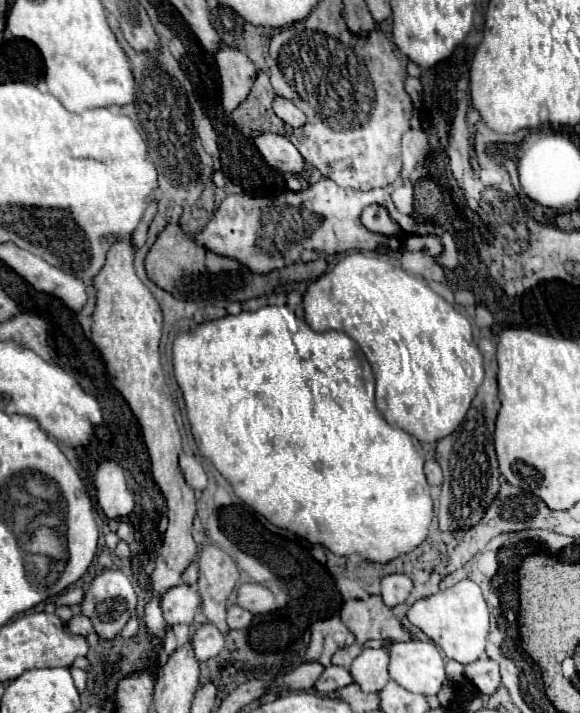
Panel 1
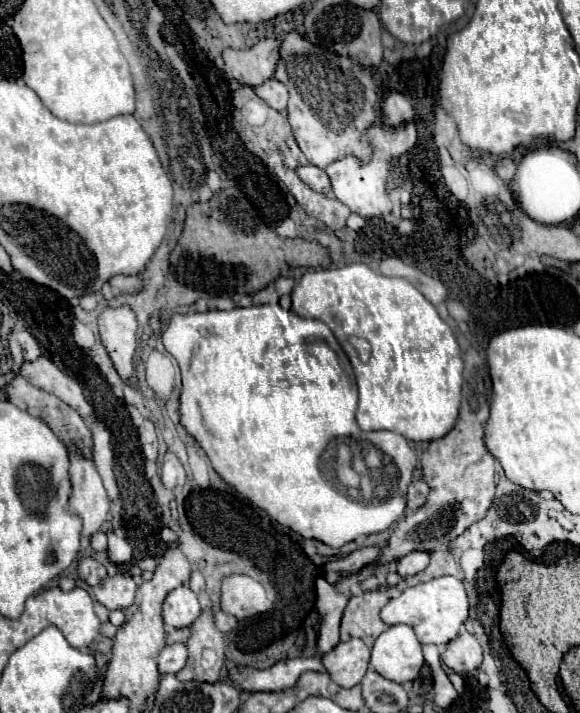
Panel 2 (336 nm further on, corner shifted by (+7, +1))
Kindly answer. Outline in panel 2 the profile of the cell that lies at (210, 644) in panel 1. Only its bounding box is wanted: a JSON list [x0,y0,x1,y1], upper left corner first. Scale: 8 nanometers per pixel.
[158,643,188,675]

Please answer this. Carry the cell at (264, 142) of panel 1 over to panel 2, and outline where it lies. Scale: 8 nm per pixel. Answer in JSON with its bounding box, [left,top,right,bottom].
[298,165,330,195]

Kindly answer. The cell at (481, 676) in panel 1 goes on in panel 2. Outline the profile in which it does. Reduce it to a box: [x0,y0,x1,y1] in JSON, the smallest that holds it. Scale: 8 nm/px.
[442,629,482,673]

